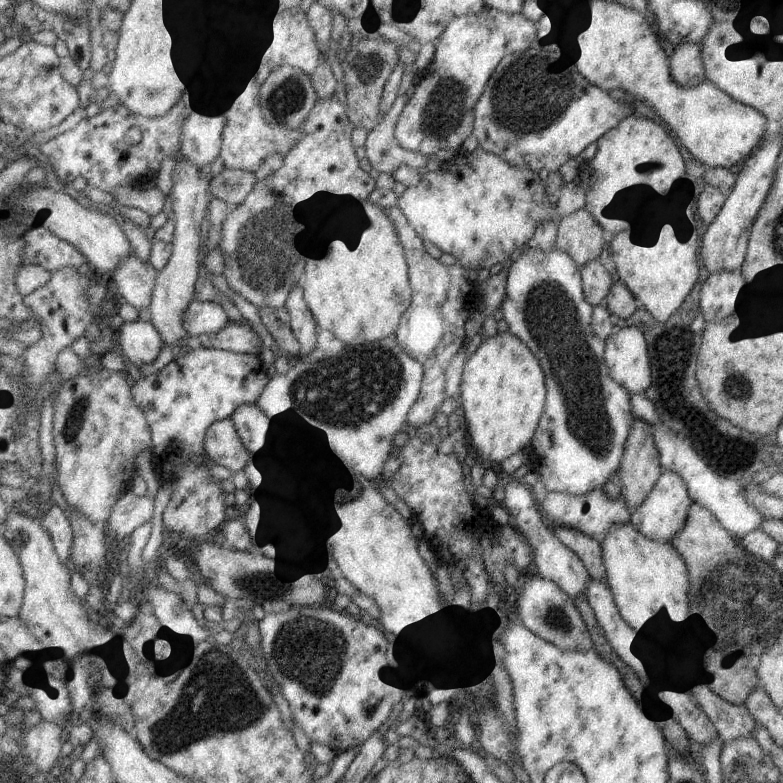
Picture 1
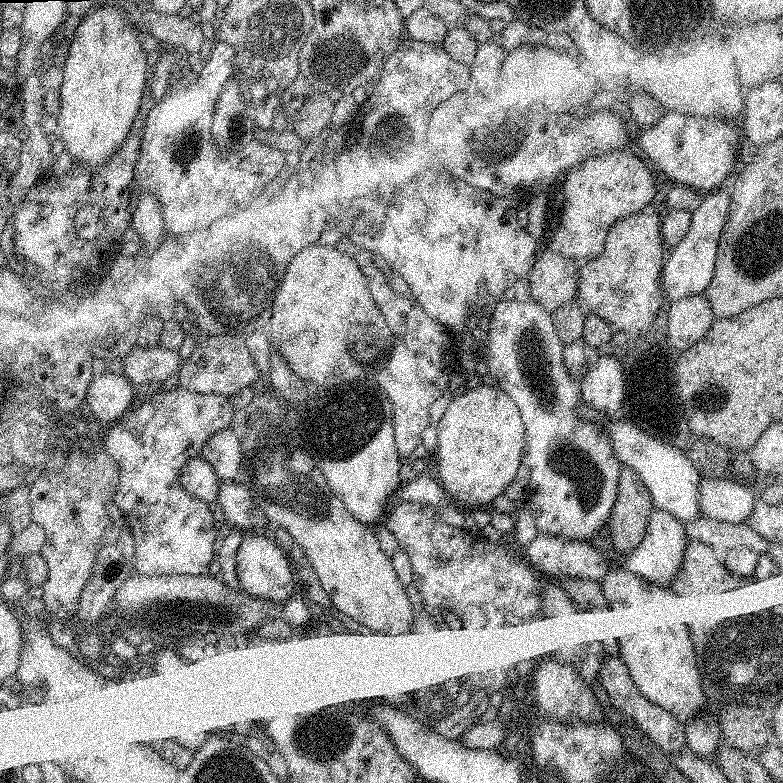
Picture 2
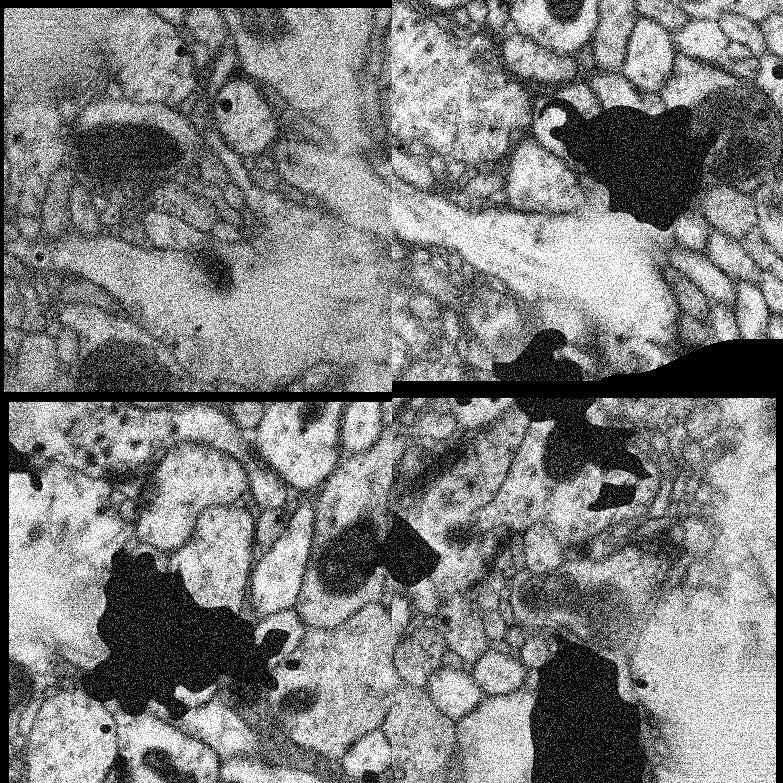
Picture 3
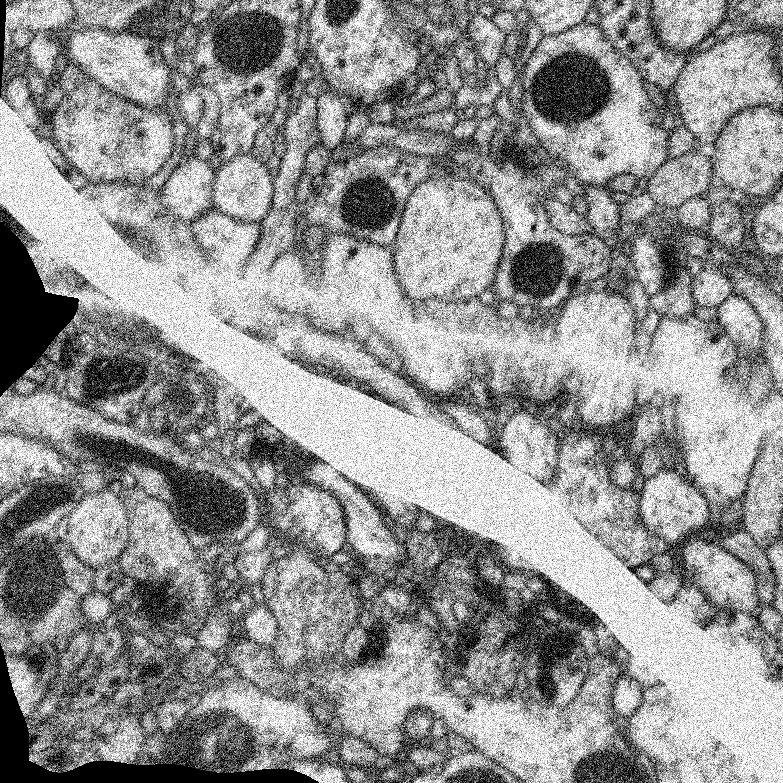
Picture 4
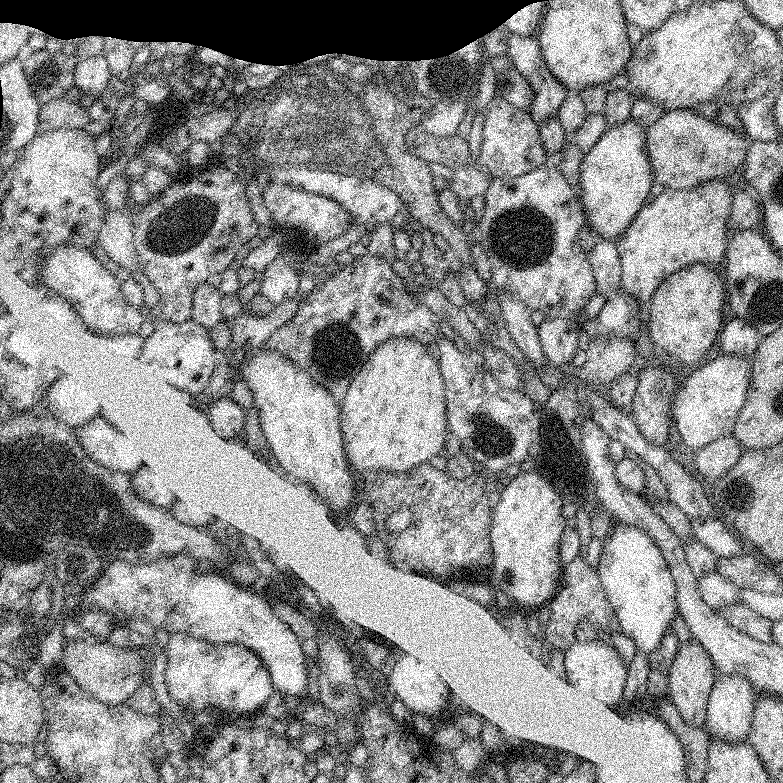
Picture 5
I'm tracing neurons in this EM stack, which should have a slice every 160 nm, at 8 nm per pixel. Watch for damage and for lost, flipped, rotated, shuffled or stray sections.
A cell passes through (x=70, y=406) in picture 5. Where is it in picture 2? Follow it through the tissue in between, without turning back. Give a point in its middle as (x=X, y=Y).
(x=107, y=397)

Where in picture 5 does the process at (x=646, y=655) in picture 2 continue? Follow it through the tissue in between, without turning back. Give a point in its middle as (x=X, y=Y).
(x=735, y=782)

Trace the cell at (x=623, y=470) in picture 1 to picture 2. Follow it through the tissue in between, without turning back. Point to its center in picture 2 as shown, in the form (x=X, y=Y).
(x=628, y=519)

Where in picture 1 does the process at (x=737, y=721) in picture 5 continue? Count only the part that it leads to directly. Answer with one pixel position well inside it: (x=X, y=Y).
(x=663, y=515)

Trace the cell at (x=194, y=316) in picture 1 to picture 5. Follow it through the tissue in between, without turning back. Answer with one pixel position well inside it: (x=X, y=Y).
(x=177, y=355)

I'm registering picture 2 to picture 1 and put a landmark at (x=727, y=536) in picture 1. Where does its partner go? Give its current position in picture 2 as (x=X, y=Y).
(x=714, y=557)

